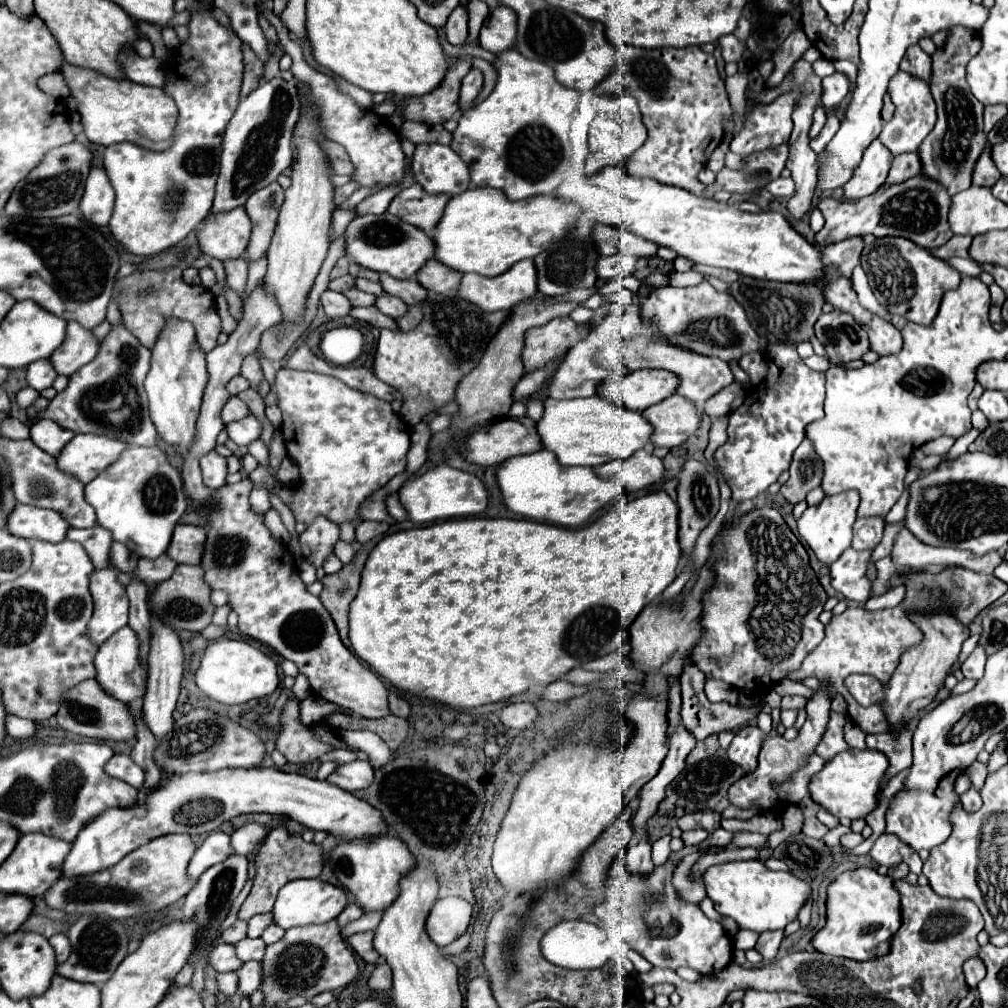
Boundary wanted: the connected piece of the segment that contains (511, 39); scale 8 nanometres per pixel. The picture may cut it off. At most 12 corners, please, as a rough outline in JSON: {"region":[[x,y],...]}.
{"region":[[511,7],[491,9],[479,45],[501,53],[515,45],[517,17]]}

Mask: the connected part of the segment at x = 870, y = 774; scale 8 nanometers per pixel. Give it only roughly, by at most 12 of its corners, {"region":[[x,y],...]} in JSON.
{"region":[[845,749],[811,777],[809,795],[835,817],[877,805],[887,757]]}

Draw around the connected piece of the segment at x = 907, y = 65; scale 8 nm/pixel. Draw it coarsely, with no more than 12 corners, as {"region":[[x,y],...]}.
{"region":[[911,45],[899,69],[929,81],[931,57]]}

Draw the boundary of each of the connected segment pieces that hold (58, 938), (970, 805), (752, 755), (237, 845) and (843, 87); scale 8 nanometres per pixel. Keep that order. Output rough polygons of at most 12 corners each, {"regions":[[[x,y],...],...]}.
{"regions":[[[65,933],[49,937],[57,963],[67,961],[71,953]],[[975,789],[961,795],[961,805],[967,811],[979,809],[983,801]],[[743,727],[727,749],[745,775],[757,767],[763,731]],[[247,823],[231,835],[235,853],[249,855],[267,835],[267,825]],[[845,73],[822,79],[823,107],[839,105],[849,93]]]}

